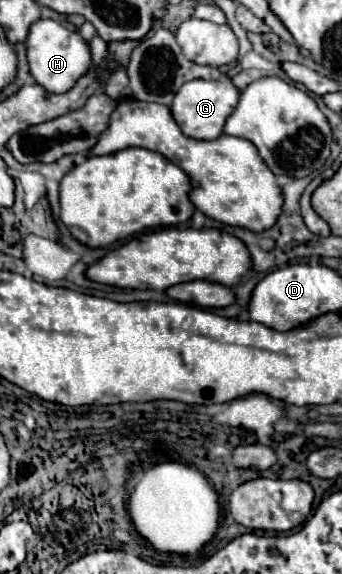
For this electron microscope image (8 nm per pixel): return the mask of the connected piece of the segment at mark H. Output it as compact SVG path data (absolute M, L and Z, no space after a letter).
M39 19L29 27L29 35L25 41L29 71L37 85L47 89L49 93L65 93L71 89L81 75L91 69L91 49L83 41L79 33L69 31L55 19Z

